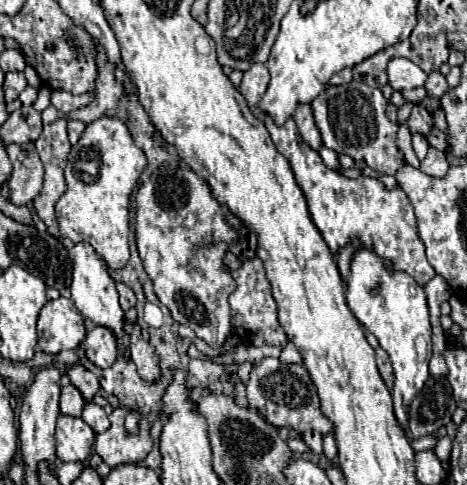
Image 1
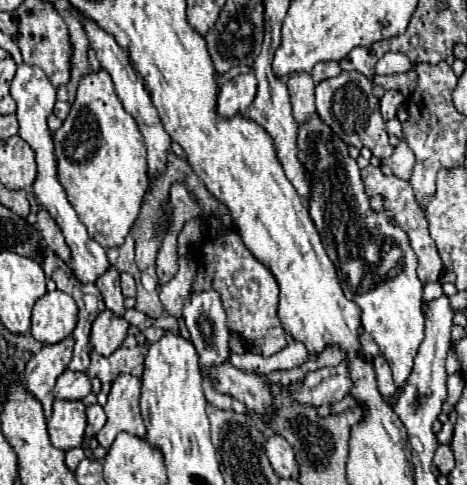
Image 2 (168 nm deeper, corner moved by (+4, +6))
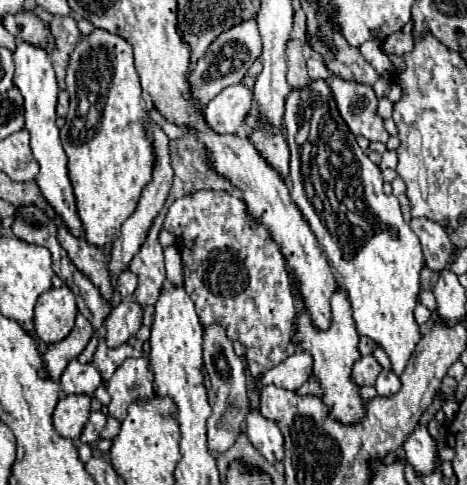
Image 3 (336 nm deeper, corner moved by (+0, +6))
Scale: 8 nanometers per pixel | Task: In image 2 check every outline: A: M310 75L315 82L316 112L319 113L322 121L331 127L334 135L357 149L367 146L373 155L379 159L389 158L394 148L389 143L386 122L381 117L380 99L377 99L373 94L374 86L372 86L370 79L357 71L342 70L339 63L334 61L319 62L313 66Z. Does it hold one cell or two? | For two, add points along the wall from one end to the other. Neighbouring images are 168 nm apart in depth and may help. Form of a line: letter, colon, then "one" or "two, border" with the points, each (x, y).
A: two, border (342, 70), (333, 77), (323, 79), (315, 85)

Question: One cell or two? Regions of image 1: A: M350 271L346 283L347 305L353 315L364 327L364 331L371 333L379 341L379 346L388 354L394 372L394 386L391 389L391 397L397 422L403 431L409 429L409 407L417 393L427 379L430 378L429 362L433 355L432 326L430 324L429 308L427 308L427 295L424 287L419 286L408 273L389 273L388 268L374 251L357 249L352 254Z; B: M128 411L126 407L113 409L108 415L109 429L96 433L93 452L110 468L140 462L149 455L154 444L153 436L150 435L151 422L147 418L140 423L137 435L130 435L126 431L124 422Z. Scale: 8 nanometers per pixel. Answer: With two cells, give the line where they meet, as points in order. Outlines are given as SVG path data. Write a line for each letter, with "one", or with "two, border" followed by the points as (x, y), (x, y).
A: one
B: one

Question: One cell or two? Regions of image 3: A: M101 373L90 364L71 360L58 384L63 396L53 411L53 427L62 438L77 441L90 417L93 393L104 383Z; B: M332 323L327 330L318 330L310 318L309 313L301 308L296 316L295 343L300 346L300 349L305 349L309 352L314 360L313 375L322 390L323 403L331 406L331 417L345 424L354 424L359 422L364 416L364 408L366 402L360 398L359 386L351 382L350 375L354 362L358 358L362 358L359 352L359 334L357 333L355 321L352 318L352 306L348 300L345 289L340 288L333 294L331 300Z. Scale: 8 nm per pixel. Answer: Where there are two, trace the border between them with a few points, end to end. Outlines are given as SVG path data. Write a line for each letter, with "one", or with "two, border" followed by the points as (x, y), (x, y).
A: two, border (63, 396), (72, 393), (86, 393), (91, 397)
B: one

